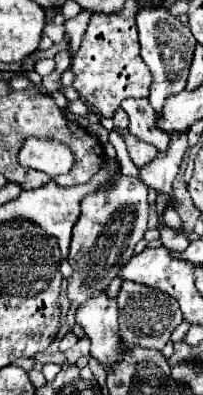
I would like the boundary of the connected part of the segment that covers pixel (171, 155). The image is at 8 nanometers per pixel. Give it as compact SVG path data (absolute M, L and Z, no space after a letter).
M175 133L169 135L171 137L171 149L167 153L163 153L163 157L155 157L155 161L147 167L141 167L141 181L145 185L149 185L151 189L155 189L157 193L165 193L167 195L167 203L165 207L177 207L175 197L171 195L171 185L175 175L179 173L183 155L185 155L185 147L187 147L187 133Z

